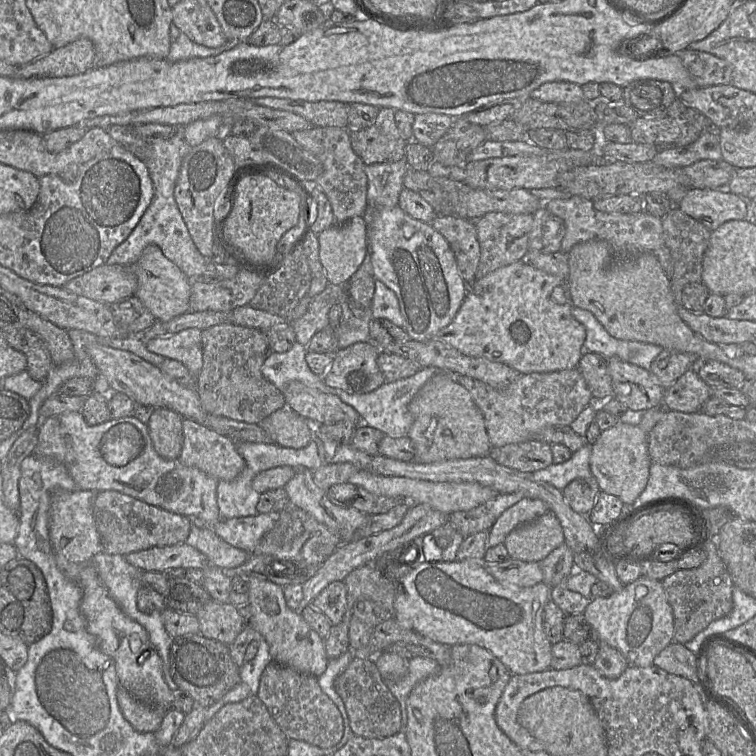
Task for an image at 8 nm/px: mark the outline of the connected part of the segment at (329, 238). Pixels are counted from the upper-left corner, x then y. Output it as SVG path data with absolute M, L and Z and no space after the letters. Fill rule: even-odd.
M362 216L335 224L318 234L319 259L328 282L346 284L361 266L367 248L367 225Z

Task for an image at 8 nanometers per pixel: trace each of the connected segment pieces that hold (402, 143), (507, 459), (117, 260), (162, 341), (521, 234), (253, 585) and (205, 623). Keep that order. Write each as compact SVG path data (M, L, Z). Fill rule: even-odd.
M380 108L371 126L350 131L352 149L364 164L392 163L405 159L407 141L400 135L394 114L392 108Z
M527 441L492 448L489 456L498 464L521 472L535 472L553 464L551 445L540 441Z
M177 128L176 132L167 139L140 148L128 148L147 166L153 183L154 196L137 226L127 239L115 248L106 264L130 266L141 257L148 245L155 244L160 247L163 255L177 265L191 281L198 281L202 276L208 259L196 248L174 197L182 159L191 148L183 139L182 128Z
M189 328L171 336L151 339L145 346L152 353L181 362L198 379L203 366L201 333L197 328Z
M489 212L475 221L480 244L480 261L475 280L515 262L522 260L529 250L530 232L533 228L533 214L511 214Z
M249 577L247 582L253 628L268 643L272 661L317 678L321 676L329 661L324 639L308 625L299 610L292 610L287 606L282 586L257 577Z
M208 601L196 614L200 634L206 638L230 645L243 628L237 607L229 603Z

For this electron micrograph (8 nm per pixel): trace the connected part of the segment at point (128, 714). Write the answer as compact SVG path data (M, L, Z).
M120 685L117 688L117 702L124 718L140 733L155 733L167 711L137 701Z

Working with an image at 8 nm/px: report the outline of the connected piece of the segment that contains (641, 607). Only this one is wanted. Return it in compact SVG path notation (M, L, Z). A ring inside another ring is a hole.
M646 574L609 597L590 598L583 615L593 636L622 653L629 666L648 667L674 636L674 618L662 582Z

